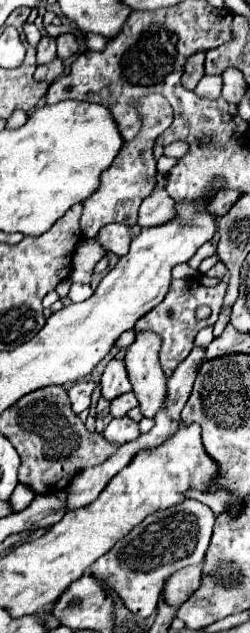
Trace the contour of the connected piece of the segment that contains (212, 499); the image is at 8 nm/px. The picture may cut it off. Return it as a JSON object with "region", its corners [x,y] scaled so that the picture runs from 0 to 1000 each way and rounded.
{"region":[[[756,773],[740,777],[744,787],[780,788],[828,798],[868,817],[904,807],[916,795],[932,790],[932,782],[900,774],[868,774],[860,777],[804,779],[784,773]]]}

